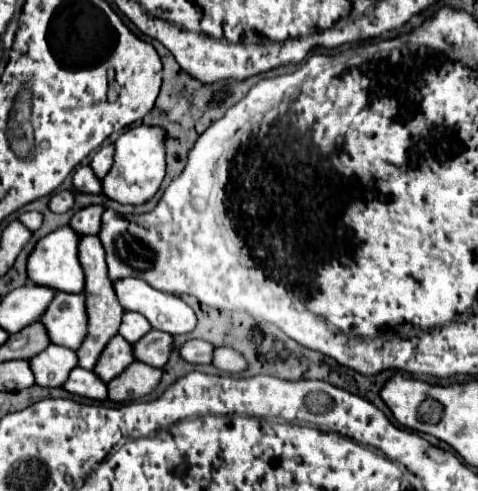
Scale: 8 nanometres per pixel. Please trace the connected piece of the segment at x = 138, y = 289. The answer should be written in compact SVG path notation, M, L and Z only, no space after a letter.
M117 279L117 281L113 281L113 289L125 311L141 313L151 323L151 327L157 331L165 331L169 335L181 335L181 333L193 331L193 327L197 325L197 317L195 317L193 309L183 299L179 299L173 293L157 291L157 289L149 287L147 283L141 283L141 279Z

